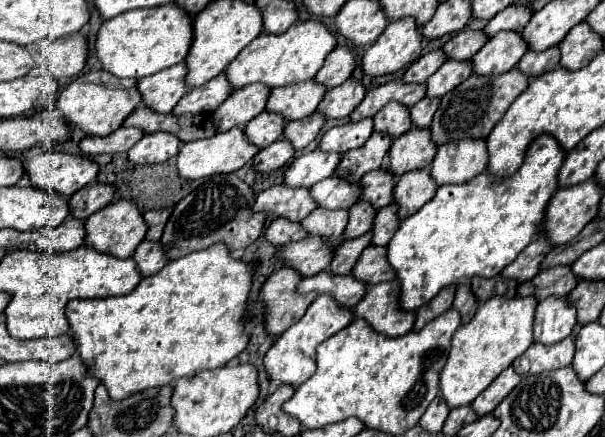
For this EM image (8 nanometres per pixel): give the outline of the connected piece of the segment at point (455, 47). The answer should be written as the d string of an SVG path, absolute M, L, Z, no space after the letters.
M467 29L467 31L455 33L455 35L443 45L443 51L447 53L449 59L463 61L463 59L471 59L487 41L489 41L489 37L483 33L483 29L477 29L477 31Z

